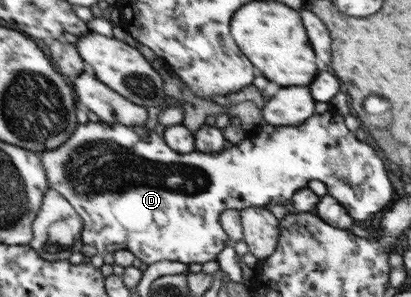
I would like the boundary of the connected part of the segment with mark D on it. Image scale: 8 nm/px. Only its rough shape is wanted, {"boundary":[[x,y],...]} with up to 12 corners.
{"boundary":[[329,108],[215,154],[85,123],[43,151],[79,252],[216,260],[223,210],[311,180],[354,221],[383,161]]}

